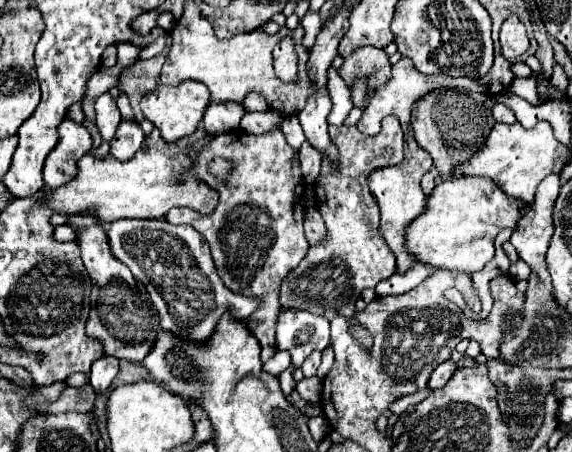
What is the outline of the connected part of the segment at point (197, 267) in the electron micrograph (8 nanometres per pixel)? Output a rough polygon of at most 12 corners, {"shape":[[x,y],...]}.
{"shape":[[165,218],[107,226],[115,258],[153,290],[163,330],[205,340],[229,306],[205,238]]}

